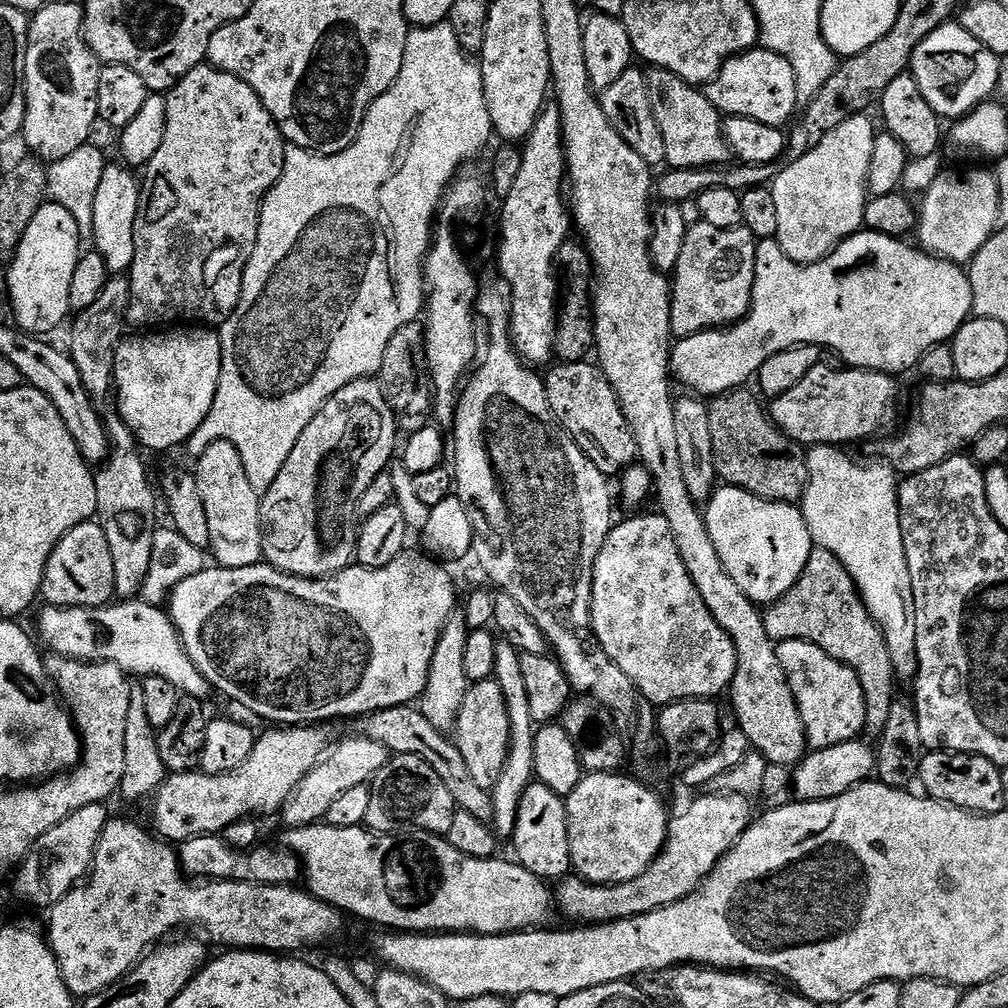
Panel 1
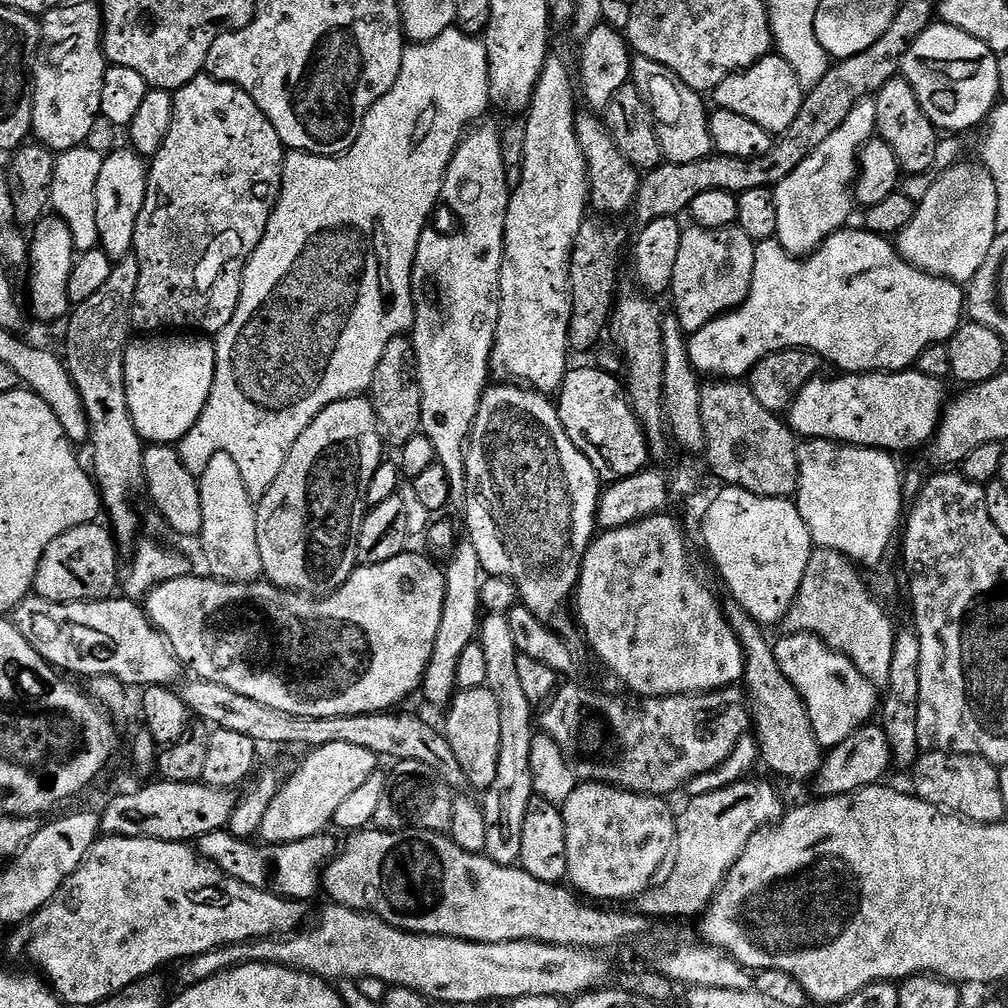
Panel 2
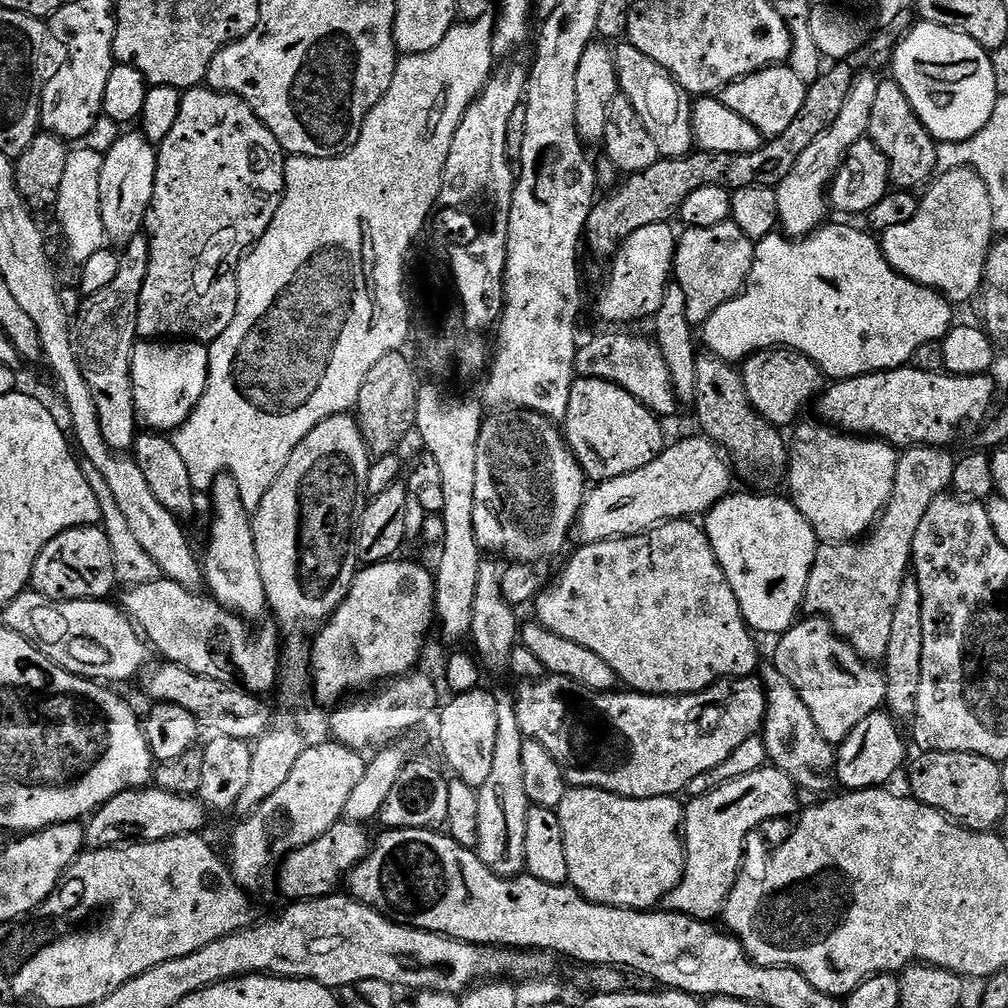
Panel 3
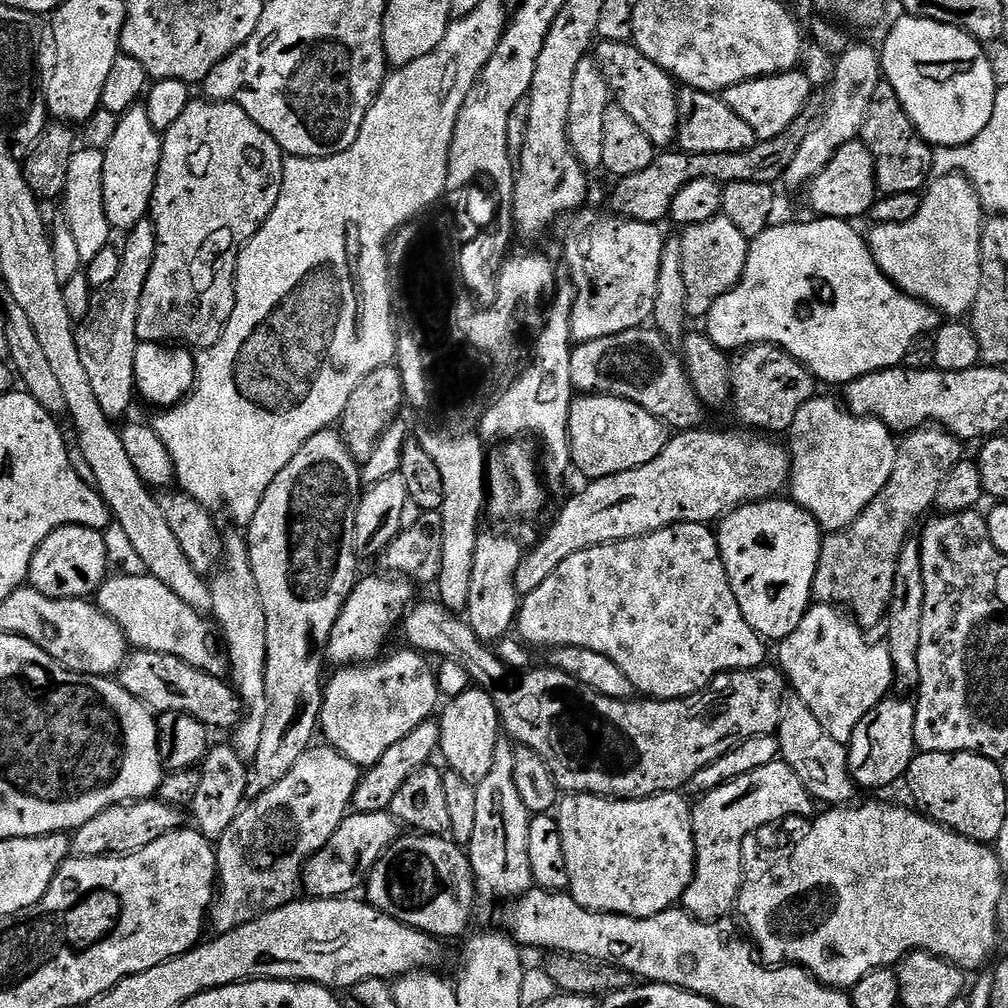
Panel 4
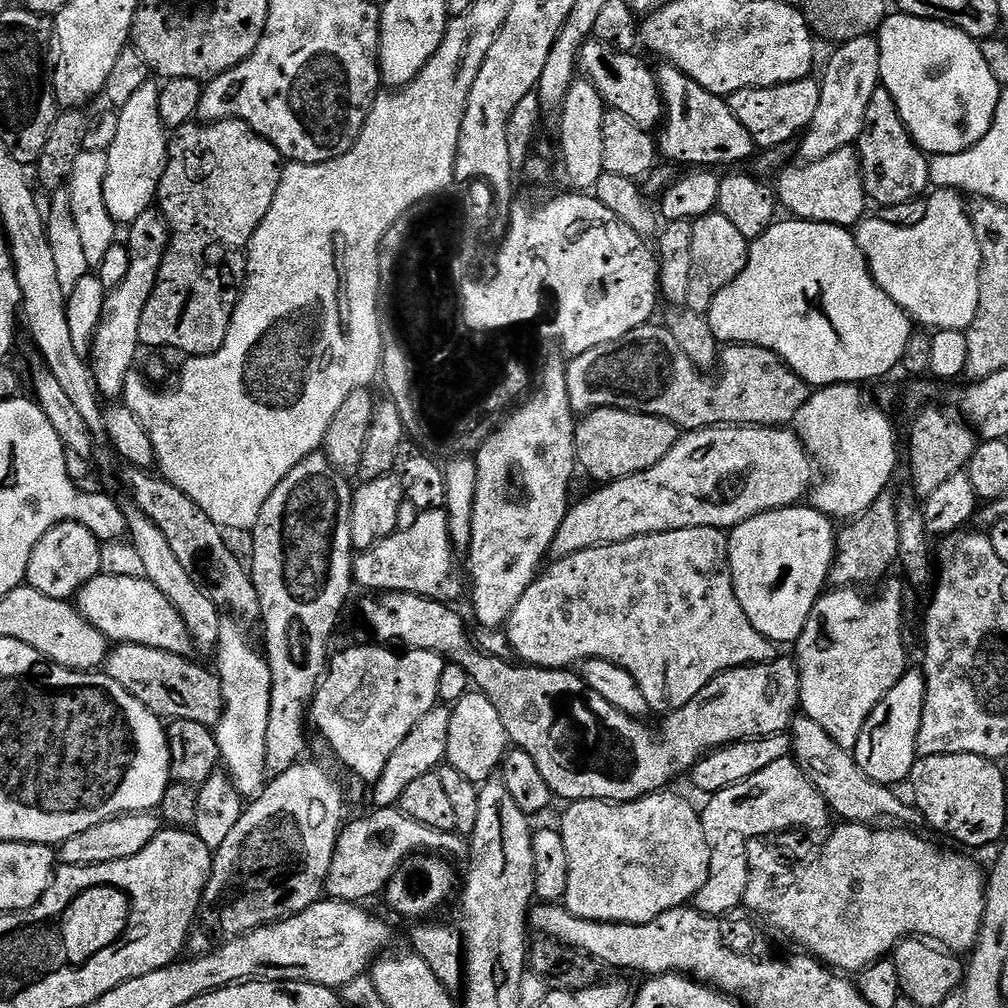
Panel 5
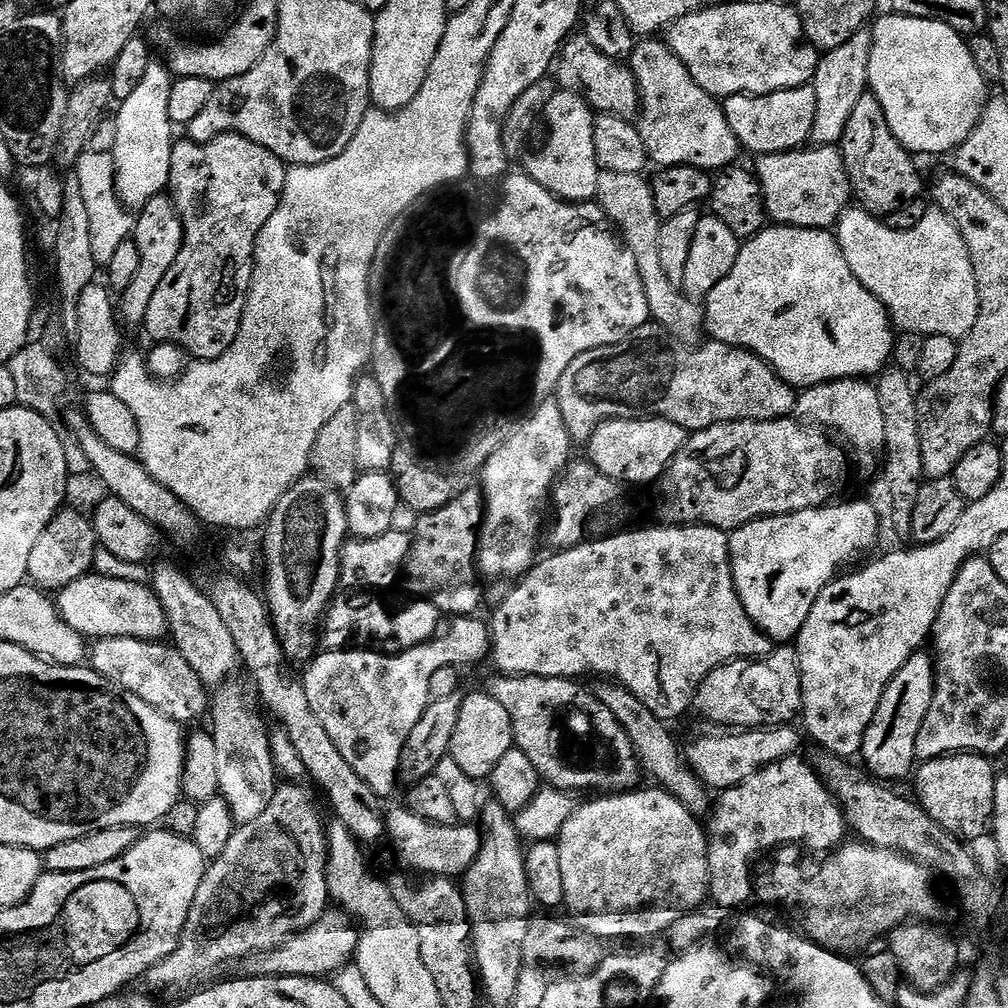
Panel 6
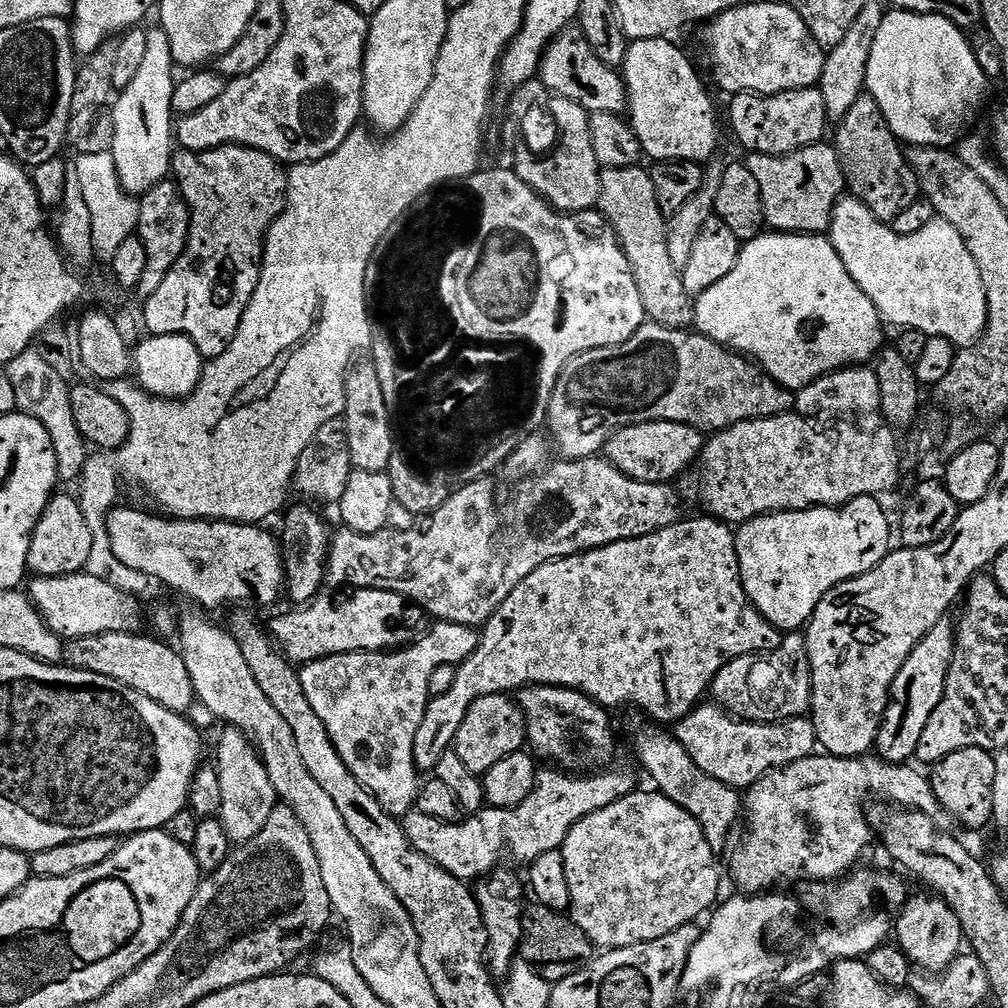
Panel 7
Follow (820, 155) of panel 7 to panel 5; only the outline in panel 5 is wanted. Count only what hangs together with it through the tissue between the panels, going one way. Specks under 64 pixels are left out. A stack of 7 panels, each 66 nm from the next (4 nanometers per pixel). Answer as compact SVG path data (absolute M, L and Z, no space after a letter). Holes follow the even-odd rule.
M855 147L834 150L834 154L826 154L821 160L799 163L785 168L774 184L783 211L784 208L788 211L785 213L798 220L836 224L846 229L865 219L864 207L869 207L870 201L864 189L860 154Z

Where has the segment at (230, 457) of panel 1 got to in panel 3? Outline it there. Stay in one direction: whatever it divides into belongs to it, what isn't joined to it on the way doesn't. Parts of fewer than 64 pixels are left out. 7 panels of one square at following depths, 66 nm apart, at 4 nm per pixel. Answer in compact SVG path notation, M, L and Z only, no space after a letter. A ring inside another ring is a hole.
M227 474L217 476L210 489L211 496L212 533L208 536L208 557L202 560L204 584L213 600L219 601L222 607L229 608L237 616L260 616L269 609L268 599L258 570L250 513L242 502L238 482Z

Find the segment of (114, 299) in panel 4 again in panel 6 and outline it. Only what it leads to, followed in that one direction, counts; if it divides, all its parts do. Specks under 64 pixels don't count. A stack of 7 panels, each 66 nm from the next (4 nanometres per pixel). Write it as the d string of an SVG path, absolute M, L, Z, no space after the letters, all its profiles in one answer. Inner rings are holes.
M161 194L150 198L146 206L138 209L134 239L138 246L138 272L134 274L130 286L126 286L119 293L118 316L125 325L128 323L140 326L146 318L146 310L150 310L150 298L154 298L162 278L166 278L166 270L170 270L170 266L178 258L184 245L182 218L174 206L171 195Z

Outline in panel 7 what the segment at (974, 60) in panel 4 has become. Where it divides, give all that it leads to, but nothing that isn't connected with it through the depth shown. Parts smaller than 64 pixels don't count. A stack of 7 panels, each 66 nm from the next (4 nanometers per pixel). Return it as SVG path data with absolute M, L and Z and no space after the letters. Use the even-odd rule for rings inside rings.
M888 10L884 13L882 26L878 26L878 34L874 37L874 50L870 50L870 62L868 63L868 83L866 85L867 95L872 96L882 106L882 114L890 126L890 130L895 134L896 139L908 146L917 148L946 148L951 149L960 143L962 137L971 129L971 124L975 122L976 115L980 112L980 107L984 104L984 95L988 92L990 81L986 74L982 74L982 66L972 53L972 46L969 37L958 27L954 26L946 18L941 16L923 16L913 12L898 12Z

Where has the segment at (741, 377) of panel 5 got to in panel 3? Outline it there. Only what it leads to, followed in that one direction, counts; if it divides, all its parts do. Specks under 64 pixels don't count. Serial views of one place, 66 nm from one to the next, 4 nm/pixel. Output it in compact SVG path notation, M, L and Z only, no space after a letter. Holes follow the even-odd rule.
M612 330L609 336L596 336L589 344L581 343L576 349L576 370L580 376L602 378L606 382L614 382L614 386L622 386L638 402L645 404L651 412L661 418L672 416L678 409L676 391L670 378L670 370L666 366L666 358L662 358L662 350L655 339L644 336L631 336L628 330ZM766 348L749 356L742 364L742 375L746 386L746 398L766 418L777 426L789 426L797 423L800 411L811 405L825 387L826 377L820 367L806 354L793 348Z

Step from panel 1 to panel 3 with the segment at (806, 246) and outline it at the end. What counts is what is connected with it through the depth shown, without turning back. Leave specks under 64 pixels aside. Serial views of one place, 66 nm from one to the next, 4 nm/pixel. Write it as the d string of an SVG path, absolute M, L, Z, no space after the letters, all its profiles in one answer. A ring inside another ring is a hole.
M857 75L842 106L842 114L838 114L834 126L830 126L830 130L826 130L826 134L822 134L822 138L818 138L818 142L814 142L814 146L810 146L810 150L806 150L806 154L798 158L798 166L794 166L794 170L786 174L782 183L776 185L780 228L789 237L808 236L829 219L830 185L850 146L867 137L870 110L874 110L874 97L878 94L879 85L877 77Z

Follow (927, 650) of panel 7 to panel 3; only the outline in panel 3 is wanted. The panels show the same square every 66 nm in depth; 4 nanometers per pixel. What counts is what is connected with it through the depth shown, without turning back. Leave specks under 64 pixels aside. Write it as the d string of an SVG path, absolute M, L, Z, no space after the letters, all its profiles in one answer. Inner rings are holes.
M887 710L870 714L858 722L858 726L854 726L852 733L836 748L836 778L841 789L859 790L887 785L887 780L900 767L900 771L905 767L904 755L907 754L909 745L905 733L904 736L900 733L899 726L896 717Z

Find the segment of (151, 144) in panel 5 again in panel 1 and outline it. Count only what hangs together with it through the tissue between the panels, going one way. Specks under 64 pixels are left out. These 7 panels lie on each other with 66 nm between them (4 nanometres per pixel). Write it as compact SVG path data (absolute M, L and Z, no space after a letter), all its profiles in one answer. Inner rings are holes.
M109 163L102 174L102 182L98 182L90 239L96 243L93 244L94 250L102 254L102 262L106 262L109 273L124 274L134 262L134 222L140 209L142 184L133 169L116 164Z

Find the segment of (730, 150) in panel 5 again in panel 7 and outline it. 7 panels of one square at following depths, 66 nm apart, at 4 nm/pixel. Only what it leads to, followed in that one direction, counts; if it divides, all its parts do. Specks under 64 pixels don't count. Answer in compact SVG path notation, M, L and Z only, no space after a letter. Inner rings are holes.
M650 38L649 40L633 40L628 45L628 53L624 59L622 75L628 91L627 119L640 143L640 151L652 162L694 162L704 164L711 161L720 144L720 120L716 117L716 104L708 93L706 85L700 81L692 60L671 39Z

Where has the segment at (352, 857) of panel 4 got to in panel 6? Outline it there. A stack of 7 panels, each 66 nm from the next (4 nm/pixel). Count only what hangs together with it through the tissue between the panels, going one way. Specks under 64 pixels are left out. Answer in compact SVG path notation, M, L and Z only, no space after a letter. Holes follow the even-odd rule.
M406 806L388 808L386 812L386 840L392 843L396 856L408 869L416 874L427 874L432 878L460 878L478 858L482 832L475 823L461 822L454 826L438 826L418 818Z

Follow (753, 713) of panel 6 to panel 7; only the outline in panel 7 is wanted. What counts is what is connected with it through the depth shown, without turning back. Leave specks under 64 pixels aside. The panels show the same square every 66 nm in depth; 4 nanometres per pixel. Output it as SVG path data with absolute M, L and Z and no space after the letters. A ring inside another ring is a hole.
M799 631L790 632L783 637L778 650L734 658L734 662L718 670L710 696L729 716L752 724L782 724L803 717L812 706L807 639Z

